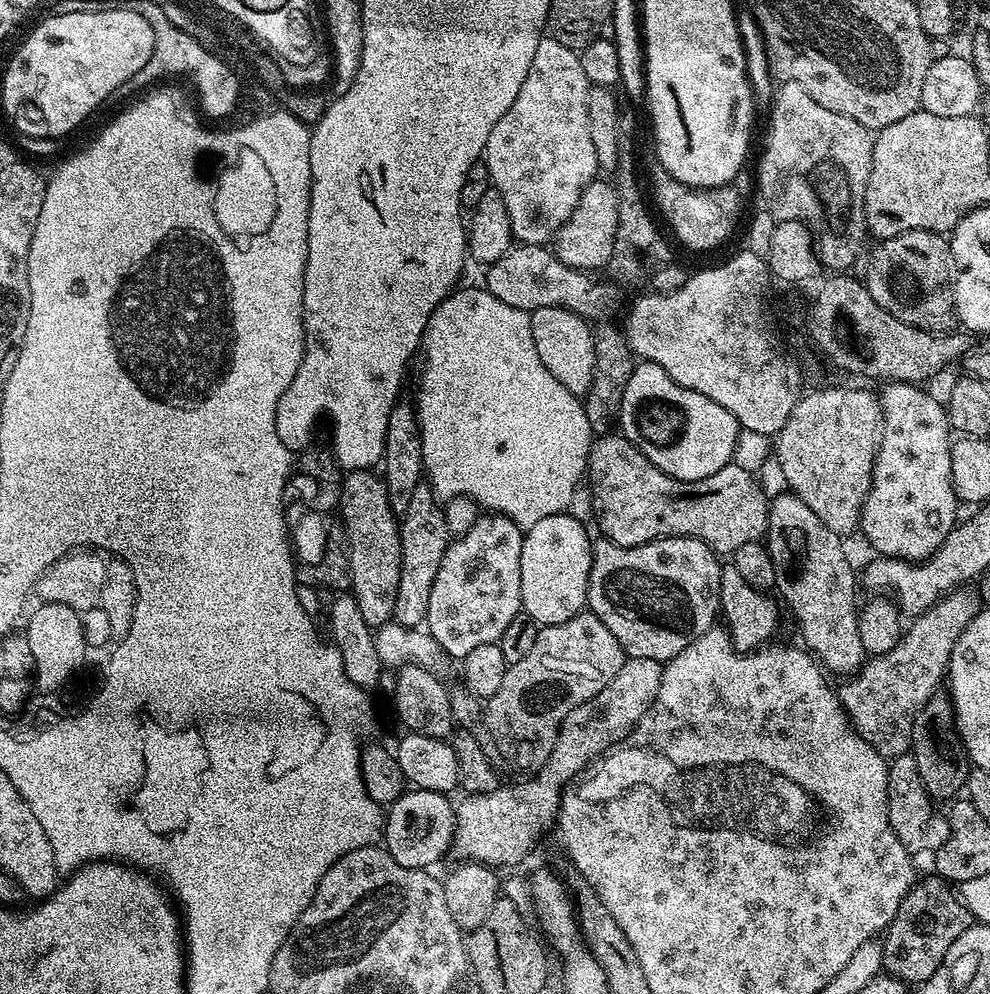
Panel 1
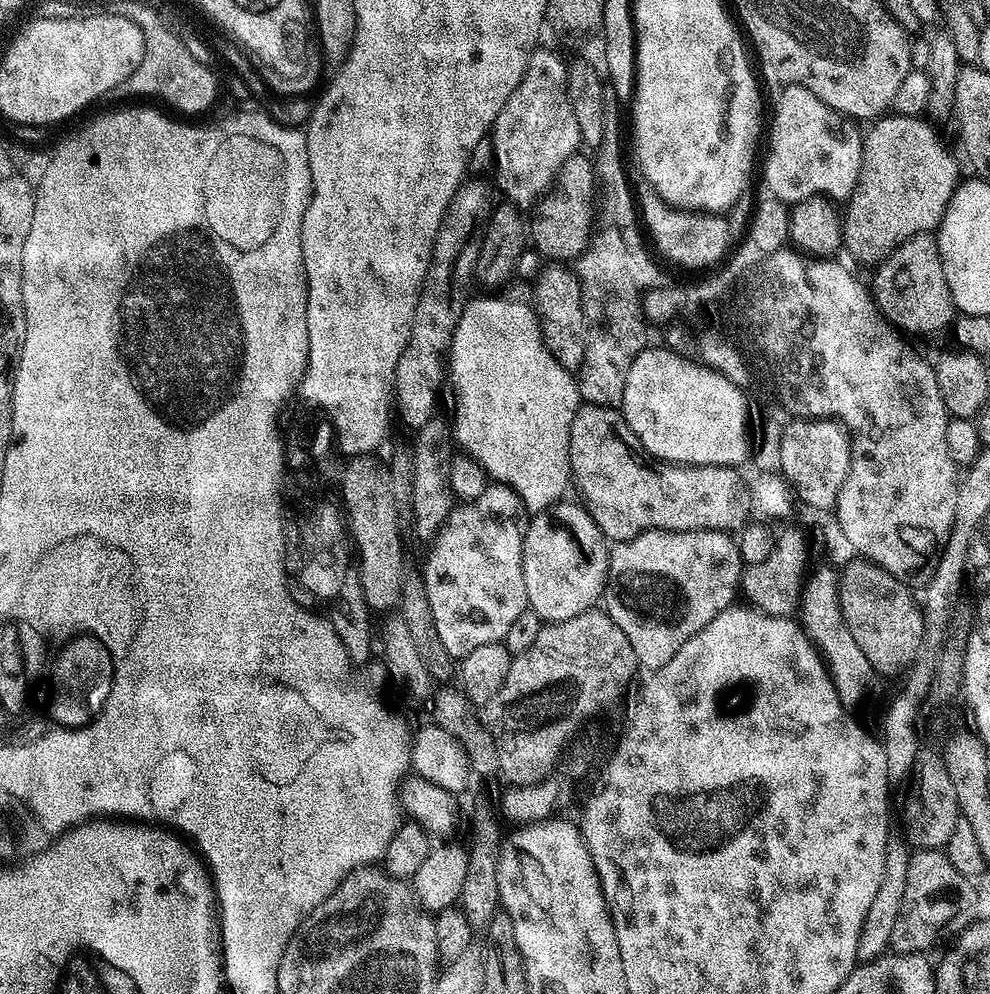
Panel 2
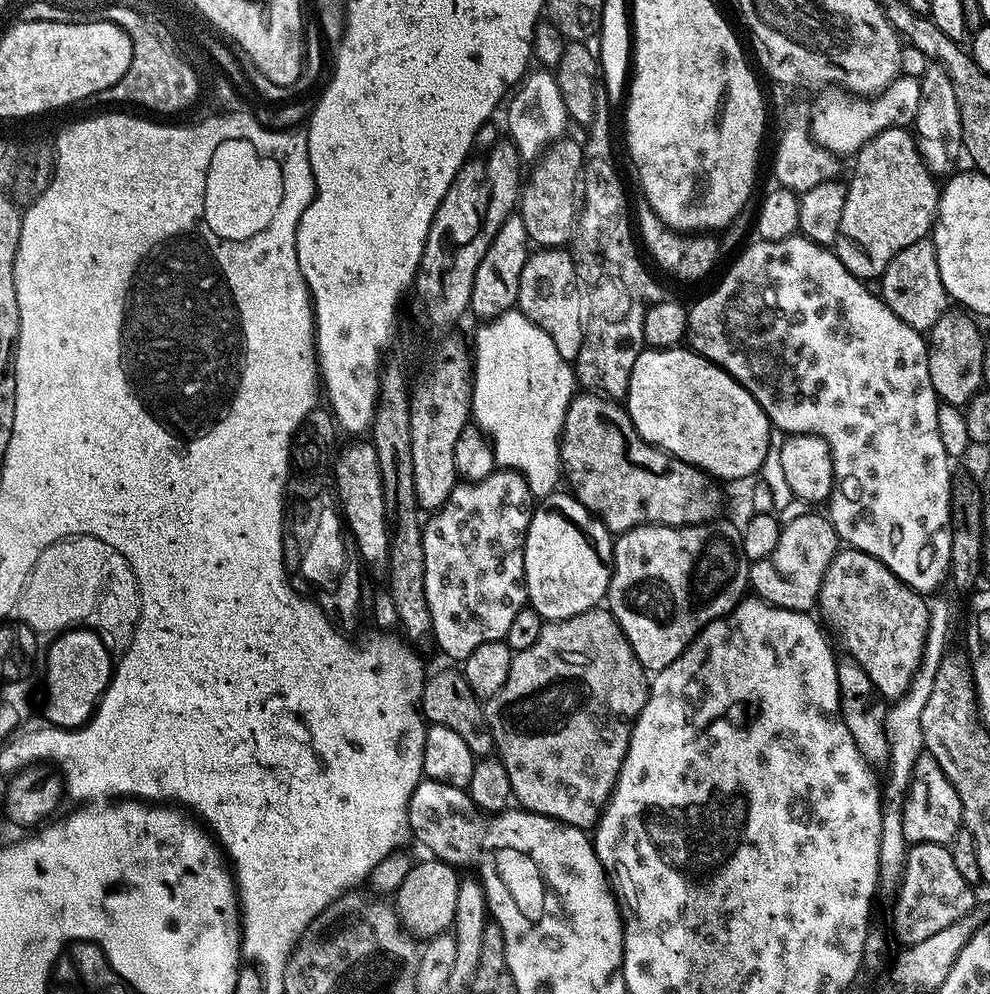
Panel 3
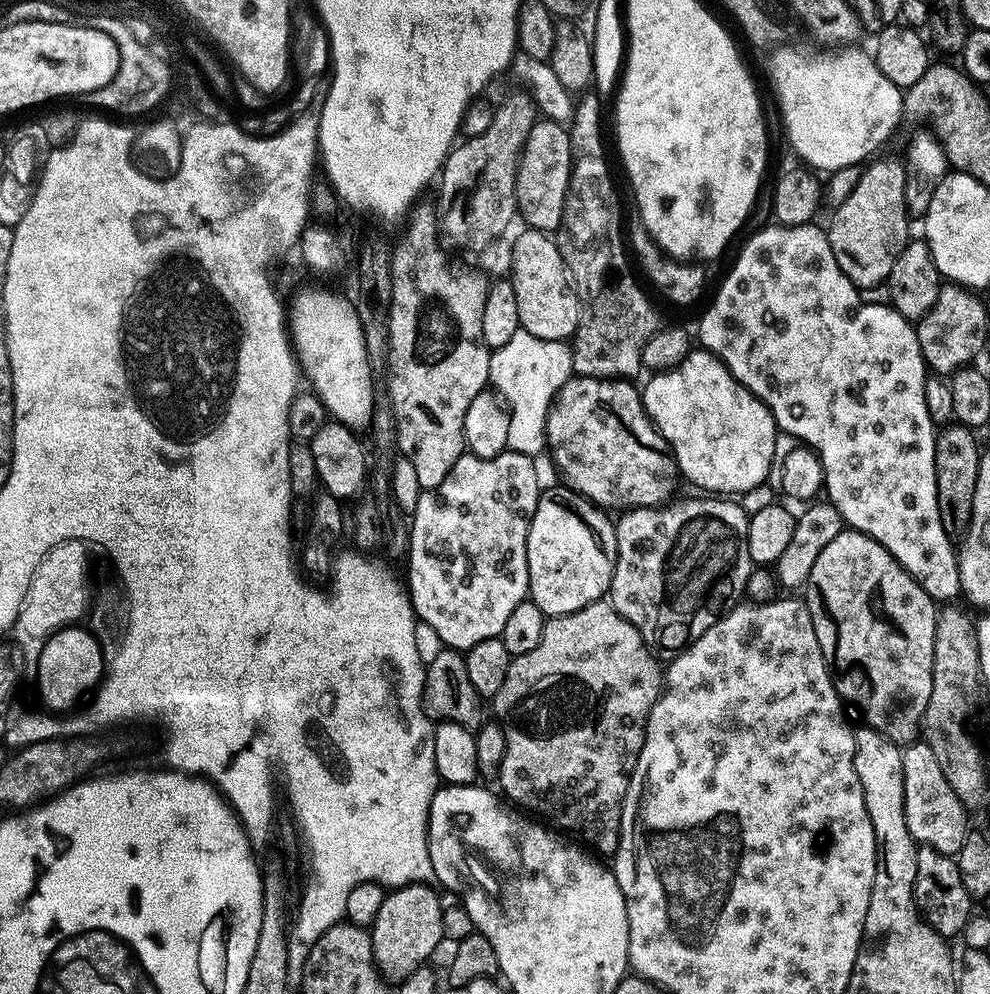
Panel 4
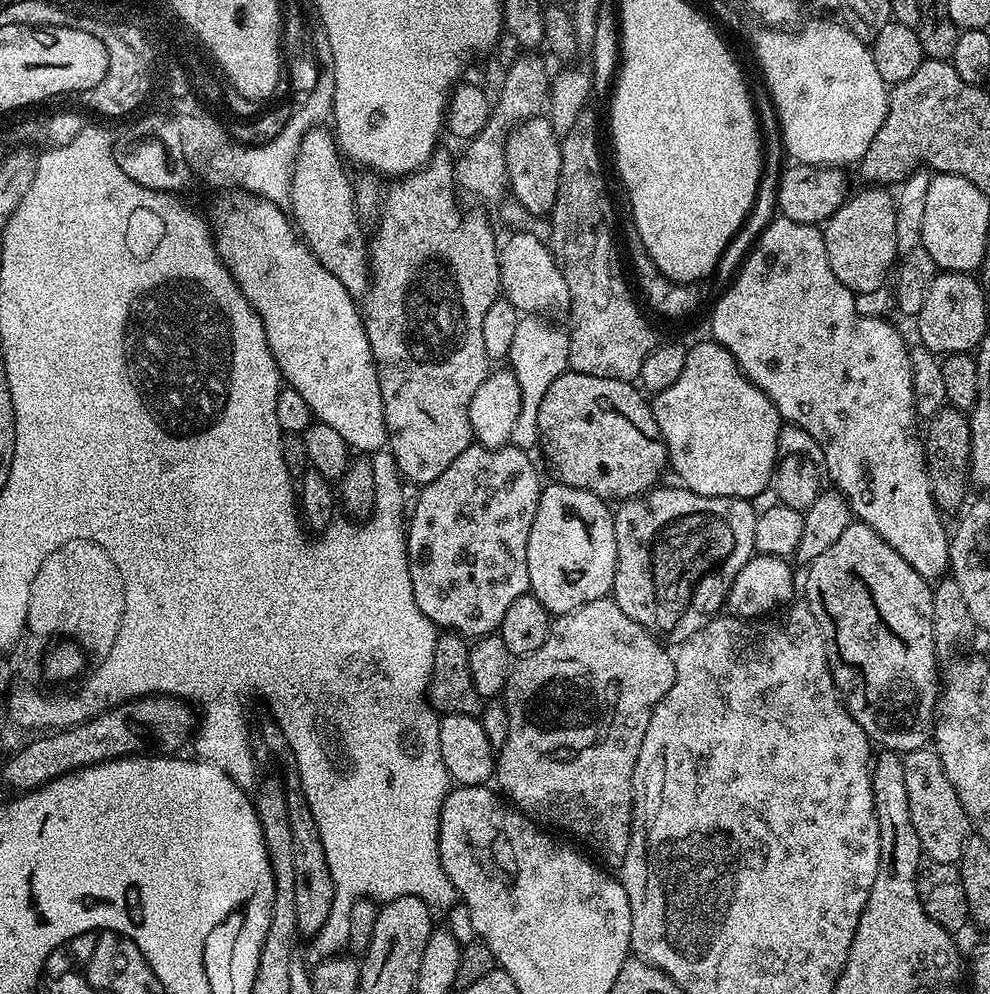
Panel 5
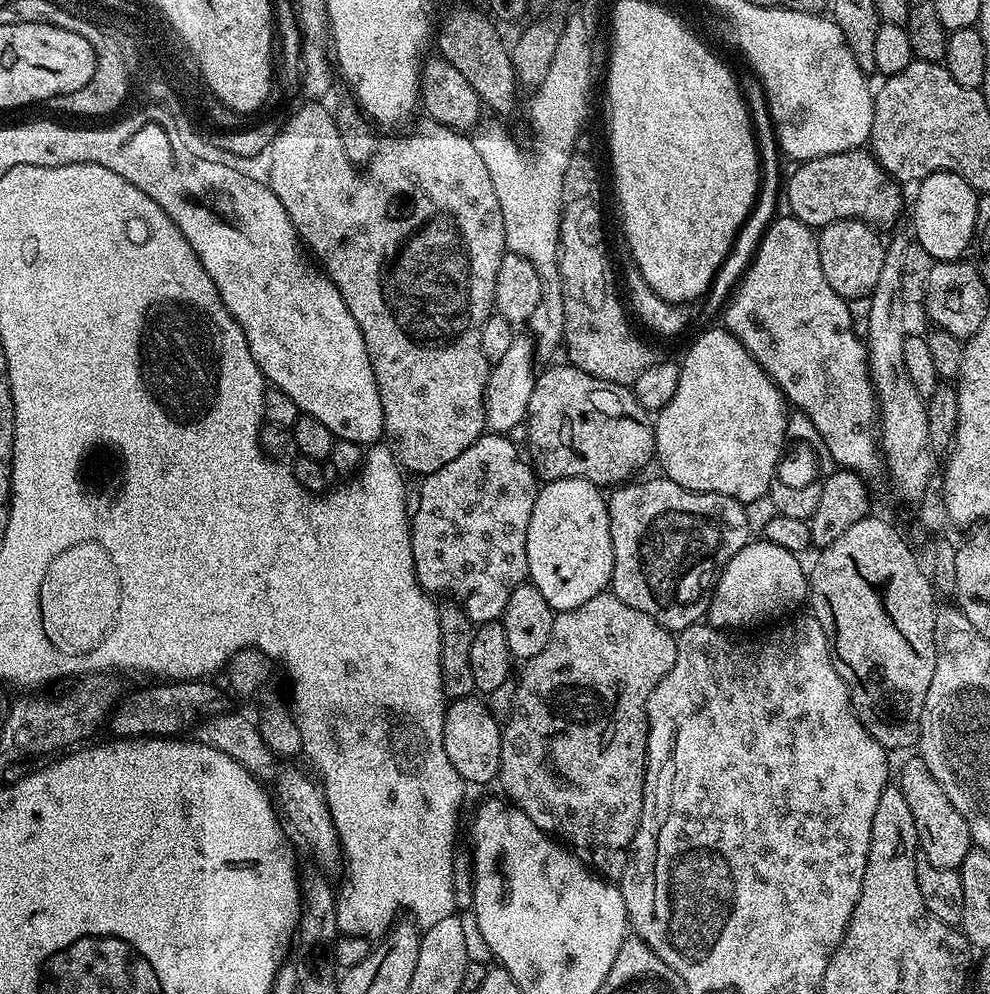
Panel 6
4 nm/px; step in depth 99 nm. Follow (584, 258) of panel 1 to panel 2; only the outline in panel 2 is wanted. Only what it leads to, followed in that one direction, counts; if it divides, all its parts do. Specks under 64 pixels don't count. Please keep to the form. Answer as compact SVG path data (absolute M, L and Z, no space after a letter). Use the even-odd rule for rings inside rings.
M583 154L572 156L560 167L557 190L535 205L536 221L531 222L530 244L541 257L552 262L575 262L588 251L594 231L594 189L598 181L594 175L594 164Z

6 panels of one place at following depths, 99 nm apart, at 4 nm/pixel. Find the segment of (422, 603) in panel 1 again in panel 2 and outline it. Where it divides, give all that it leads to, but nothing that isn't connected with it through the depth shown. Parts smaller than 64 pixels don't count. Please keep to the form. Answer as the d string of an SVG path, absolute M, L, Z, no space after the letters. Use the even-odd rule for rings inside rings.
M433 418L424 428L415 433L416 452L412 457L412 528L420 540L435 541L440 528L446 522L454 507L450 486L450 470L454 459L454 448L450 443L450 428L439 418ZM449 444L449 445L448 445ZM453 452L453 453L452 453Z

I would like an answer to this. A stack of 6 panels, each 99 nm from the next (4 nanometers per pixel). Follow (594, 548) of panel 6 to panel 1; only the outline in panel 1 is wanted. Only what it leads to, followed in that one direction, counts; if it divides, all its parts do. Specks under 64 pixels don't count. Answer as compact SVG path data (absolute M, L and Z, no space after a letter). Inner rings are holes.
M572 514L542 518L542 522L534 522L534 526L524 532L520 606L527 616L543 626L566 622L585 611L592 545L593 541L588 540L587 530Z

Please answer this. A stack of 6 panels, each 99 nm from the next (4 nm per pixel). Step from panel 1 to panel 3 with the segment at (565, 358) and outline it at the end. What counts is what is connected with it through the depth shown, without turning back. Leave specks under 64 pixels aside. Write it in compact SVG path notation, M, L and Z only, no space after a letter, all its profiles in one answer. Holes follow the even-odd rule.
M563 247L540 248L533 251L522 267L515 307L519 315L534 322L534 326L546 330L546 334L550 334L562 358L566 358L569 362L575 361L578 350L582 350L584 323L580 280L576 277L576 263L572 261L571 251Z

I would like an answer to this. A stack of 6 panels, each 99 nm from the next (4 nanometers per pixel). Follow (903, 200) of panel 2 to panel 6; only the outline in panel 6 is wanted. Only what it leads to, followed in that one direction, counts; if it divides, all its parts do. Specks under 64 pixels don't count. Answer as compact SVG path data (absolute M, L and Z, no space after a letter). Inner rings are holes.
M839 220L819 229L816 241L822 274L826 274L830 290L834 290L834 294L838 294L843 300L863 301L875 289L886 249L885 241L880 241L879 235L881 233L873 225L865 224L862 220Z

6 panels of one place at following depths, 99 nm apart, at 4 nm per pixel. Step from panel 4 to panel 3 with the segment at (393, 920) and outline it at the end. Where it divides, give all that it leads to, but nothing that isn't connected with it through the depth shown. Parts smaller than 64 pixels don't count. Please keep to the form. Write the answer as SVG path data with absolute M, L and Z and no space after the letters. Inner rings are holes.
M427 859L421 864L413 863L406 878L402 878L402 886L398 886L394 897L394 911L398 920L405 929L412 928L413 937L431 938L447 933L455 922L455 906L458 903L461 877L457 869L443 860Z

